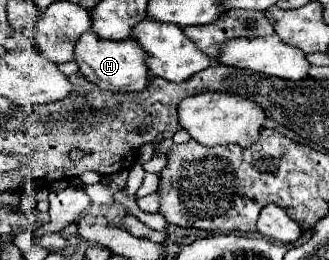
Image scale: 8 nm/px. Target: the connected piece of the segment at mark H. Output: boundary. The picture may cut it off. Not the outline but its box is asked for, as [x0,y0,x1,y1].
[75,30,147,92]

